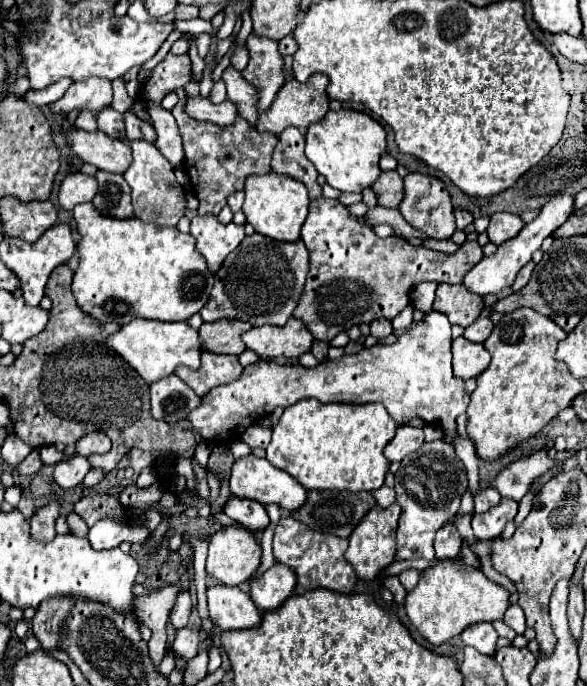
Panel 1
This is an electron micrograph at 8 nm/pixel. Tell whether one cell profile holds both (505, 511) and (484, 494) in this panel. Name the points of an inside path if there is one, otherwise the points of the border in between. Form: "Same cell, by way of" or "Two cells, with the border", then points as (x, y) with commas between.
Two cells, with the border (475, 513), (486, 513), (495, 505), (498, 505), (498, 502), (501, 502), (502, 498)

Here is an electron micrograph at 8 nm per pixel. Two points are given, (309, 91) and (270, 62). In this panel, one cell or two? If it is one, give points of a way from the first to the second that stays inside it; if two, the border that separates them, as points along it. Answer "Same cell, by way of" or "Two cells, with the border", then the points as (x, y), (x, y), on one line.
Two cells, with the border (258, 113), (266, 111), (272, 105), (279, 89), (283, 86), (289, 74)

